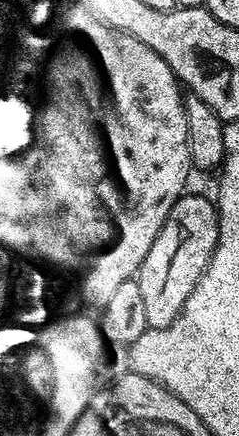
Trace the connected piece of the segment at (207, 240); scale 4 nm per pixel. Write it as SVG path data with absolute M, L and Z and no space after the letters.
M185 192L183 197L170 207L170 215L150 247L150 255L142 263L138 280L146 302L146 317L149 329L170 327L182 311L184 304L202 279L216 250L220 235L220 216L215 200L200 193Z

